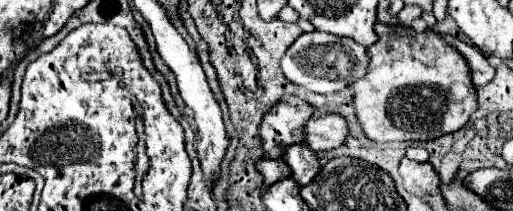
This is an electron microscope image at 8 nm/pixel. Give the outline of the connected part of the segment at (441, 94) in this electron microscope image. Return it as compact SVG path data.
M377 22L375 32L379 40L367 50L367 74L351 84L355 116L365 136L375 142L425 142L461 130L469 122L469 116L477 110L477 92L471 84L469 66L463 56L431 30L419 34L413 28Z

